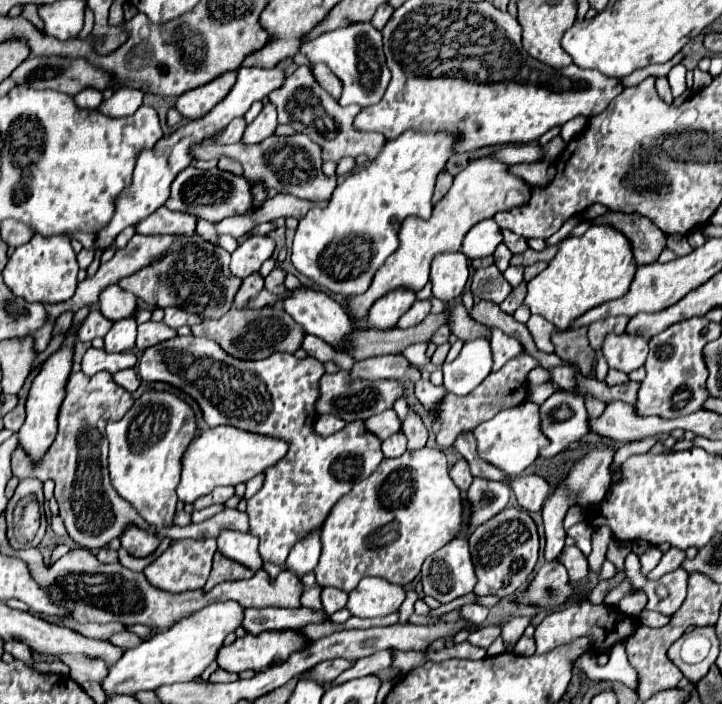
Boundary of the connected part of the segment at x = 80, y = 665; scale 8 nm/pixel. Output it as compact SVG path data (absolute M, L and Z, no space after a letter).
M67 654L67 656L61 656L61 660L69 666L69 670L71 670L69 676L79 684L103 682L103 678L107 674L107 664L103 660L97 660L97 658Z

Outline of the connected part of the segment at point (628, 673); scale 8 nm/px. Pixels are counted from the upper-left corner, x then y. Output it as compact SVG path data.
M617 644L617 648L613 648L609 652L609 662L605 666L599 666L593 658L593 654L581 654L579 658L575 658L577 668L585 670L585 674L591 680L619 680L623 684L627 684L629 688L637 686L637 672L629 666L627 662L627 654L623 644Z

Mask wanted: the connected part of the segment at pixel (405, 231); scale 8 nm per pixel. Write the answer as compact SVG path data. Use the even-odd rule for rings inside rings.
M485 156L473 160L465 170L455 176L453 186L449 192L433 206L433 214L429 220L419 218L405 218L403 226L399 228L399 248L385 260L385 264L375 272L371 286L367 292L357 296L347 296L347 312L351 322L363 320L369 314L369 308L375 304L377 298L389 294L397 288L407 288L419 292L429 282L429 264L431 258L439 252L457 252L465 234L481 220L493 218L501 210L511 210L519 204L525 204L531 198L529 188L525 182L507 172L507 166Z

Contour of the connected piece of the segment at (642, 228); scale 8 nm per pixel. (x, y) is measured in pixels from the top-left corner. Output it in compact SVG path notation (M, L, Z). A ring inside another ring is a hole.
M607 212L603 216L591 220L592 224L611 224L619 226L623 234L631 240L637 264L649 264L655 262L661 250L665 248L665 234L651 224L649 218L643 218L639 214L623 214L623 212Z

